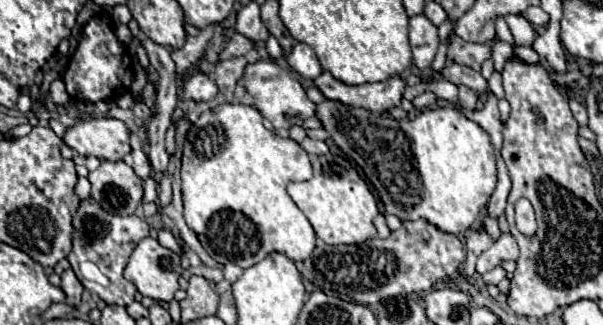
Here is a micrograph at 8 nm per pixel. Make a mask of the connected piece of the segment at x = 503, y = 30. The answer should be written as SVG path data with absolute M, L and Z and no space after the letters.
M502 17L496 19L496 35L498 35L498 39L502 39L514 47L514 37L512 37L512 33L510 33L510 29Z

